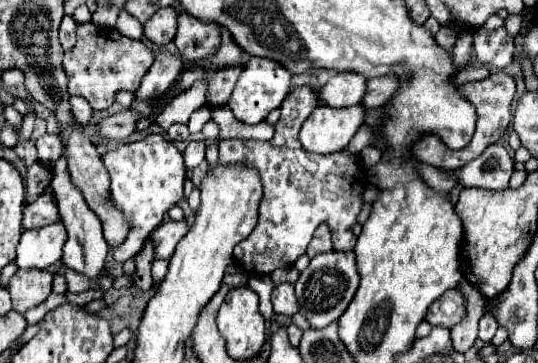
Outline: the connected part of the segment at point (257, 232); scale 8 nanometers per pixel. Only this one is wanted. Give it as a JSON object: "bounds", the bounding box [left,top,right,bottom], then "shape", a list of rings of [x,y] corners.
{"bounds":[220,86,366,274],"shape":[[[308,86],[296,88],[282,102],[282,108],[280,108],[282,116],[276,122],[276,134],[274,134],[274,138],[270,142],[236,140],[236,138],[220,142],[220,160],[222,160],[222,164],[226,164],[226,162],[248,162],[254,168],[258,168],[258,172],[262,176],[264,198],[262,198],[262,204],[260,204],[258,226],[234,250],[234,258],[248,272],[270,274],[276,268],[288,268],[288,266],[292,266],[306,252],[306,246],[308,246],[314,230],[320,224],[328,224],[328,228],[332,232],[334,250],[350,250],[356,244],[356,236],[354,236],[352,228],[354,228],[356,218],[358,218],[358,214],[362,210],[362,190],[364,190],[364,184],[366,184],[366,174],[360,170],[358,158],[354,154],[348,154],[348,152],[336,152],[336,154],[328,154],[328,156],[312,154],[312,172],[298,158],[298,150],[302,148],[300,144],[296,144],[298,142],[298,132],[300,132],[306,116],[310,116],[316,106],[318,106],[318,92],[314,92]]]}

